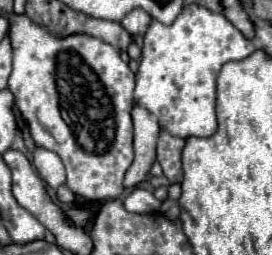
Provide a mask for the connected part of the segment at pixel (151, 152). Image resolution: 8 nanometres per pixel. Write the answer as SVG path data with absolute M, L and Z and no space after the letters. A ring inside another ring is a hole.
M137 102L133 104L131 118L133 118L133 128L135 128L135 140L133 140L135 160L125 174L127 188L135 188L143 180L147 180L147 174L157 158L155 148L157 148L157 136L161 132L157 124L157 116L153 116L151 112L145 112L145 108L141 108Z

